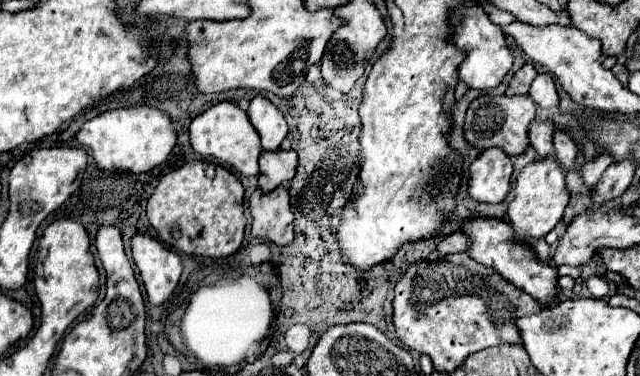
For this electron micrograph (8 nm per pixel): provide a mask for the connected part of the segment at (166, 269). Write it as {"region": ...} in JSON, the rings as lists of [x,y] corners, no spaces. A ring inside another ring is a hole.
{"region":[[[134,235],[132,259],[140,269],[140,279],[144,283],[148,301],[152,305],[162,305],[180,281],[180,255],[148,235]]]}

